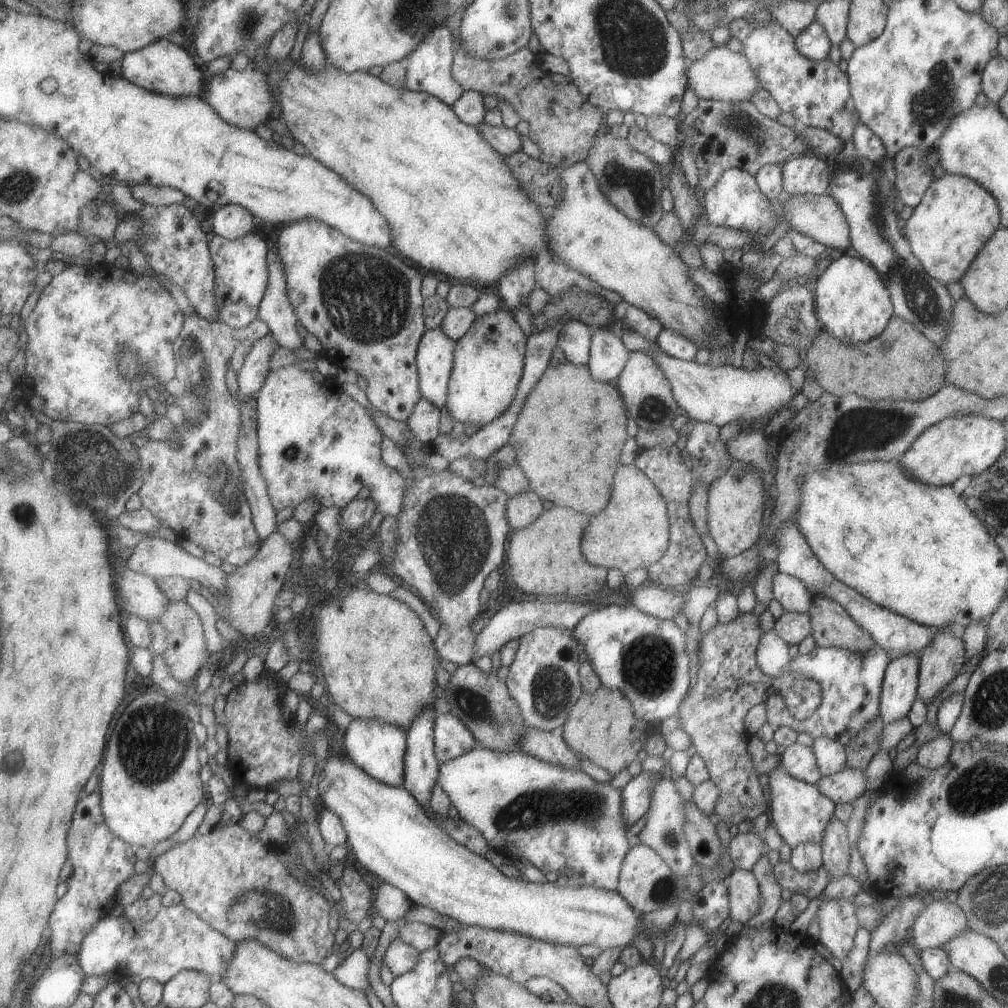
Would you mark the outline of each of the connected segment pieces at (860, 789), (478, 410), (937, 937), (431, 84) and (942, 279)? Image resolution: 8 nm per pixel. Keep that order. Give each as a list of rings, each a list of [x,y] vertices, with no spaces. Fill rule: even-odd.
[[[847,767],[835,774],[821,777],[815,786],[834,805],[854,801],[859,795],[867,791],[865,774]]]
[[[506,307],[478,316],[471,330],[457,341],[446,406],[453,421],[484,427],[505,413],[516,399],[526,366],[528,336],[513,317]]]
[[[932,899],[913,920],[909,942],[917,950],[943,948],[945,942],[963,934],[968,929],[967,918],[956,903]]]
[[[439,26],[431,29],[413,53],[407,58],[407,88],[418,93],[429,93],[452,106],[465,94],[465,89],[453,76],[456,51],[451,30]]]
[[[945,173],[932,180],[904,223],[911,252],[923,270],[939,284],[959,282],[977,252],[1000,226],[995,199],[979,184],[964,176]]]

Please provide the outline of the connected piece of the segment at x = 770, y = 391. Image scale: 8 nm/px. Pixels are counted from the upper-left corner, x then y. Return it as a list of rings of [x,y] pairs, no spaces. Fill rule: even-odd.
[[[645,350],[649,358],[659,366],[669,381],[672,395],[678,404],[679,411],[697,421],[708,422],[721,427],[727,422],[741,420],[744,426],[753,420],[765,424],[770,420],[771,413],[786,407],[787,402],[796,394],[786,371],[766,367],[745,370],[731,364],[713,367],[708,363],[698,364],[694,361],[682,361],[661,350]]]

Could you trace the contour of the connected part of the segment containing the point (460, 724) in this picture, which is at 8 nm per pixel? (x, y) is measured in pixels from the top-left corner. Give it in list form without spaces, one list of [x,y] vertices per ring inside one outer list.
[[[450,712],[436,713],[435,740],[437,758],[441,763],[452,761],[480,746],[476,735],[469,730],[469,726]]]

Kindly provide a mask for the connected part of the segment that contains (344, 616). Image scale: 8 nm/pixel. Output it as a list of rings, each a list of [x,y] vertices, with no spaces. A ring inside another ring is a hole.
[[[360,586],[345,598],[324,606],[315,623],[315,653],[332,702],[353,718],[383,720],[409,732],[421,710],[431,708],[435,712],[435,666],[437,661],[442,660],[435,638],[429,634],[423,618],[411,605],[407,606],[391,595],[382,595]]]

